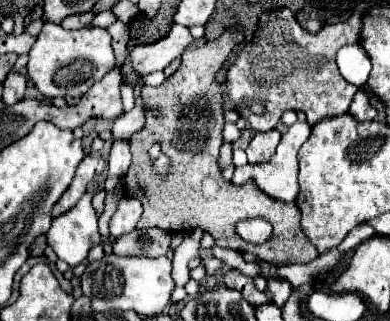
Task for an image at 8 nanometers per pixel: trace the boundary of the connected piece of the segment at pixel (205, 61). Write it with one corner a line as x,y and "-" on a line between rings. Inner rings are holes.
239,28
225,30
217,40
205,42
199,48
187,50
181,56
181,66
173,76
169,76
161,86
143,86
141,98
147,106
147,122
143,130
131,136
129,146
133,154
133,164
125,174
127,194
131,198
139,198
143,204
141,220
137,222
139,230
147,230
151,226
159,226
173,234
187,232
193,228
207,230
217,246
233,248
237,252
251,252
267,262
277,264
299,264
311,262
317,258
315,246
307,240
301,230
301,210
295,202
277,202
263,194
259,188
245,184
233,186
223,180
221,170
217,166
219,148
223,144
221,132
225,124
225,108
223,108
223,88
217,82
217,72
223,68
223,62
243,40
-
153,144
161,144
161,150
171,160
171,172
163,178
151,170
149,148
-
263,216
273,226
273,236
257,246
247,244
237,232
235,222
241,218
257,218

